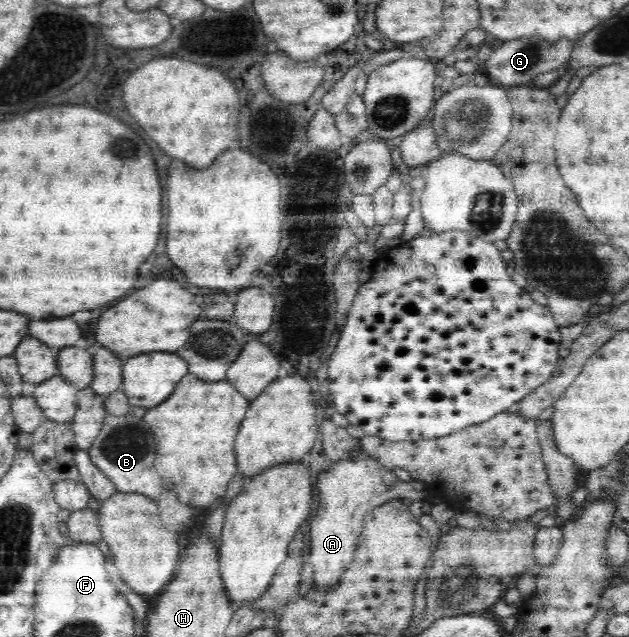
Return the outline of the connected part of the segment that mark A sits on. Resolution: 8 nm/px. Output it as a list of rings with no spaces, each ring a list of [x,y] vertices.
[[[359,452],[332,463],[332,468],[317,475],[315,490],[319,490],[319,507],[310,518],[310,555],[315,589],[332,589],[348,569],[355,556],[357,542],[369,512],[394,499],[421,501],[423,490],[417,490],[417,481],[401,481],[395,473],[369,455]]]

